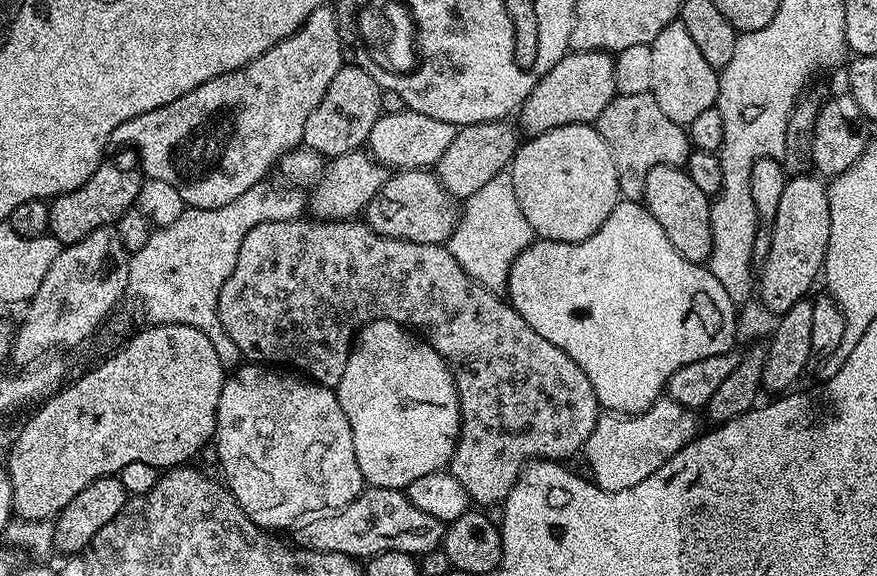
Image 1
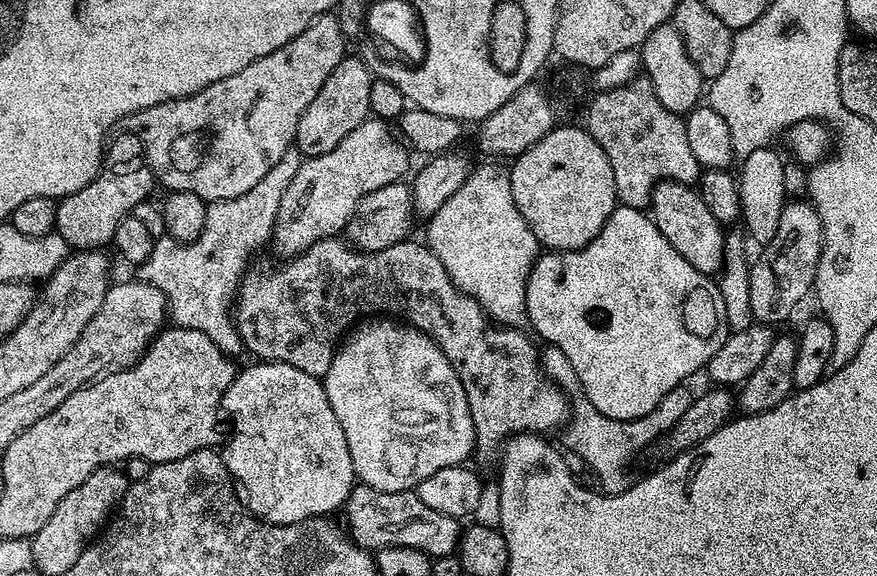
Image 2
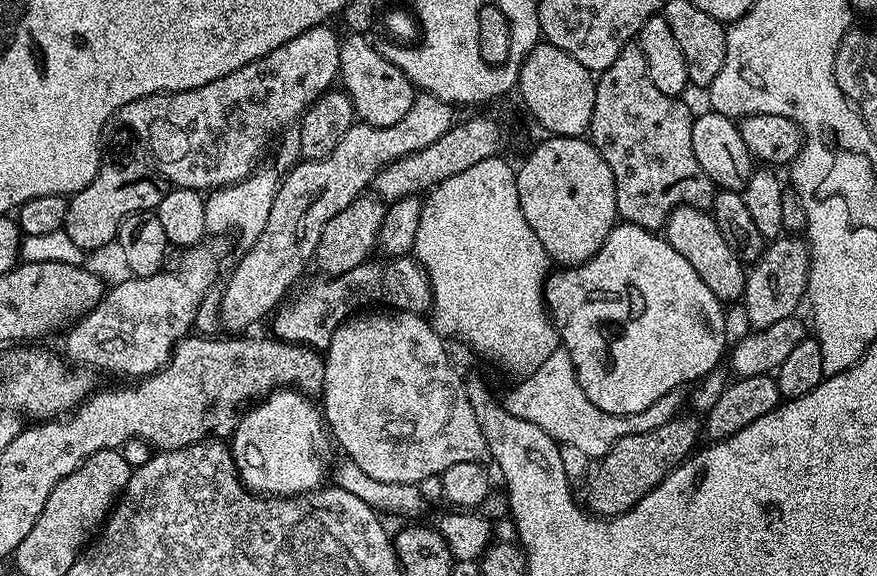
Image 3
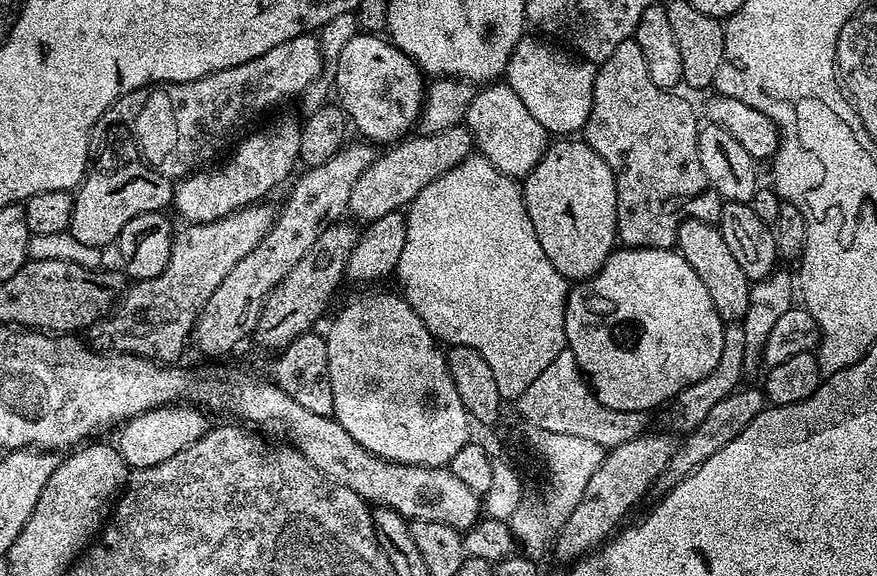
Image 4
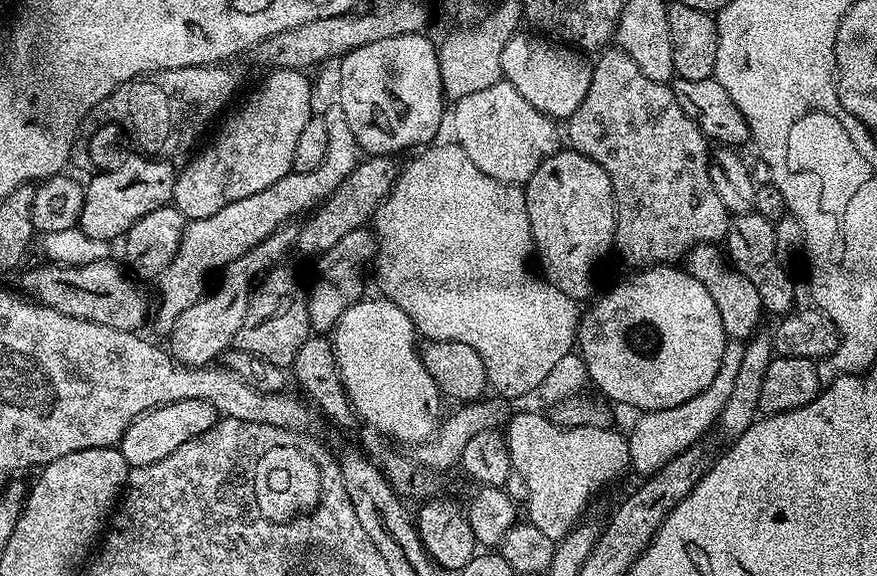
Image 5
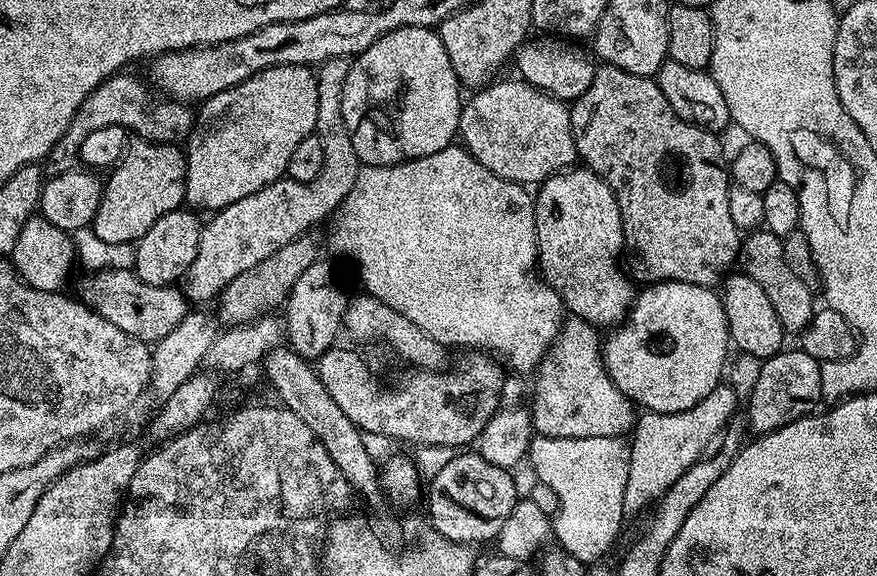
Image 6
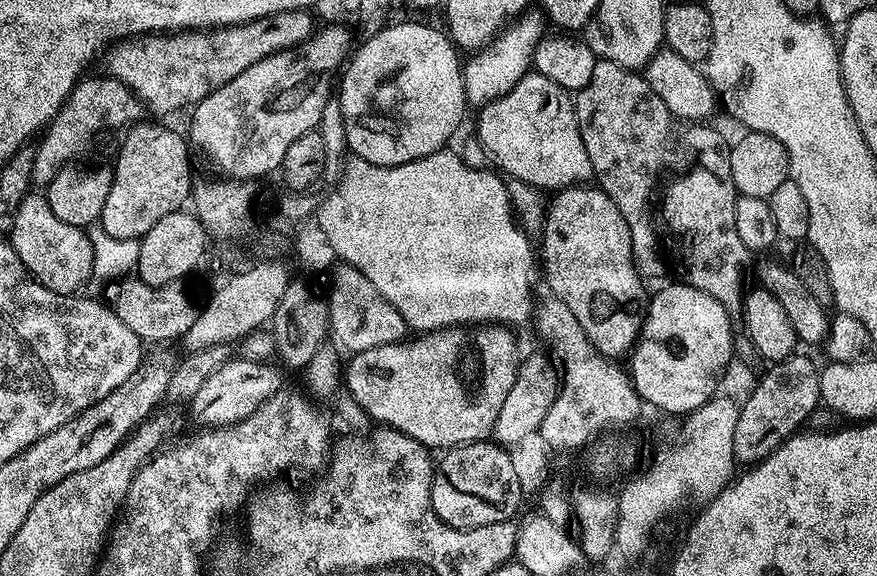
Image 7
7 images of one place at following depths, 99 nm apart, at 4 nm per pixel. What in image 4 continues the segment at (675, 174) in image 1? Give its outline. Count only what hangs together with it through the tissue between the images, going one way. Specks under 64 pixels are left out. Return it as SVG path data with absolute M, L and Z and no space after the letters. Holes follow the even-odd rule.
M684 219L677 232L675 247L681 256L690 262L690 270L702 278L702 286L710 293L710 302L714 302L714 310L726 322L743 321L746 306L750 306L750 290L753 281L746 278L742 266L738 266L730 246L726 246L726 238L722 238L719 227L698 219Z

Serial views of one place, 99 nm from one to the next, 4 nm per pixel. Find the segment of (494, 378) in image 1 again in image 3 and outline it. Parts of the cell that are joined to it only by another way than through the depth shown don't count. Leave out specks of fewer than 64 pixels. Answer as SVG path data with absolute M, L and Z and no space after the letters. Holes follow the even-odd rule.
M411 255L406 256L397 256L391 262L384 262L388 264L372 264L373 262L365 262L363 264L359 264L358 266L354 266L354 270L346 270L346 274L338 274L337 276L330 276L324 279L321 279L321 284L312 284L308 289L305 290L304 296L300 296L296 301L293 302L292 305L289 306L288 312L284 312L285 310L280 310L275 313L274 319L276 321L273 322L272 328L274 331L275 339L284 340L287 344L304 344L308 348L314 348L317 350L327 349L328 344L331 342L331 336L334 334L337 327L342 324L349 317L354 317L361 310L371 309L373 306L371 304L382 304L378 306L383 306L388 310L399 310L402 312L415 312L419 314L424 314L429 311L432 307L432 287L430 286L430 282L428 281L428 273L425 272L424 267L418 263L415 258Z

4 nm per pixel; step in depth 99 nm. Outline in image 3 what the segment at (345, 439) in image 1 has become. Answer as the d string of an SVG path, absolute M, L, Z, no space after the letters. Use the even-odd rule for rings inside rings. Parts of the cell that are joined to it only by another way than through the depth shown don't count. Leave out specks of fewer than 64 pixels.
M291 388L269 391L256 403L260 402L241 418L230 439L240 481L249 492L264 498L315 493L325 483L324 464L320 461L320 447L324 444L324 432L326 434L323 411Z

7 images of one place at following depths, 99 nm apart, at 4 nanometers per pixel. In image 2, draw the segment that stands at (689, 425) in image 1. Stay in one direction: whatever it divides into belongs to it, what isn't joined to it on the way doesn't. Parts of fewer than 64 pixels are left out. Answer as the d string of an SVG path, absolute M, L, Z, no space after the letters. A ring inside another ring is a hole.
M551 346L545 347L542 352L542 363L545 376L560 387L570 401L570 419L562 432L565 444L563 447L569 453L572 451L582 463L592 467L593 474L600 479L599 487L608 494L623 492L628 487L630 483L628 467L631 466L632 459L647 444L654 443L659 436L667 437L678 422L678 418L682 418L682 414L690 410L694 399L693 393L688 393L687 387L681 386L670 390L670 394L666 394L666 398L662 398L662 402L658 402L658 406L654 406L654 410L650 410L650 414L642 418L637 420L606 418L606 414L598 411L584 396L578 378L574 374L574 366L570 366L570 358L566 358L562 350Z

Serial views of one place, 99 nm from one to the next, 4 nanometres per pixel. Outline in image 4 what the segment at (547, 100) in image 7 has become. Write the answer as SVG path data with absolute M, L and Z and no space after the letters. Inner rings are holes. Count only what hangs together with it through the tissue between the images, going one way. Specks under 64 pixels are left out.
M492 82L481 87L466 110L464 124L472 134L479 155L485 156L498 170L502 170L502 174L513 178L523 178L532 172L534 166L538 166L538 162L544 157L544 151L550 143L550 134L542 126L542 122L537 122L532 117L530 110L526 110L522 98L514 94L514 90L507 82Z

